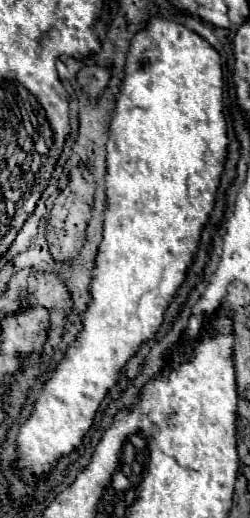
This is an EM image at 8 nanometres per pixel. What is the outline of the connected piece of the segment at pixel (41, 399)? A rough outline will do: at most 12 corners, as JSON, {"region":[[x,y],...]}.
{"region":[[150,19],[106,143],[84,329],[18,431],[82,443],[184,281],[226,161],[220,55]]}

